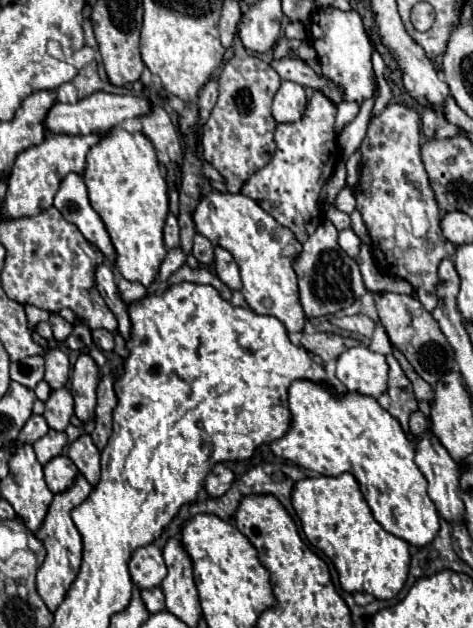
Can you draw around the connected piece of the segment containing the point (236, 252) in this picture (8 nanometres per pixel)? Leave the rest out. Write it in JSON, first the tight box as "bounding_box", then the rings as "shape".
{"bounding_box":[195,191,307,333],"shape":[[[219,191],[203,195],[195,209],[195,227],[197,233],[205,235],[213,245],[227,249],[235,257],[243,281],[241,293],[255,313],[277,317],[289,333],[305,329],[307,317],[299,301],[297,275],[293,271],[293,263],[301,253],[301,243],[291,229],[279,225],[247,195]]]}

